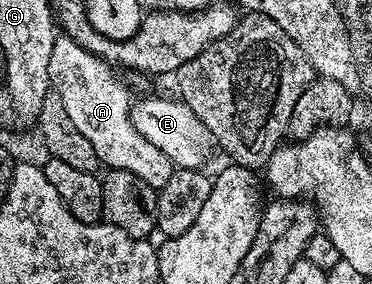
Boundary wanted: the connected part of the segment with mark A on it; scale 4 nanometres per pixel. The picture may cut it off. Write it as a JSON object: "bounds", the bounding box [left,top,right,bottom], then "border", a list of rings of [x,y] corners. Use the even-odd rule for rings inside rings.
{"bounds":[47,35,175,190],"border":[[[58,35],[55,46],[51,46],[51,66],[47,66],[47,74],[52,91],[63,98],[63,106],[67,106],[71,122],[75,122],[83,138],[95,146],[95,154],[102,165],[106,169],[131,170],[131,174],[139,174],[143,182],[160,190],[171,178],[175,165],[171,158],[167,158],[167,154],[163,154],[163,150],[151,146],[151,142],[147,142],[147,138],[135,130],[129,92],[124,82],[112,76],[108,70],[106,61],[85,52],[83,46],[79,46],[79,42],[69,36]]]}

